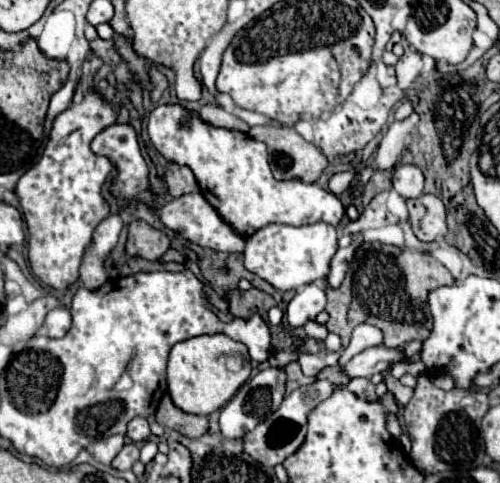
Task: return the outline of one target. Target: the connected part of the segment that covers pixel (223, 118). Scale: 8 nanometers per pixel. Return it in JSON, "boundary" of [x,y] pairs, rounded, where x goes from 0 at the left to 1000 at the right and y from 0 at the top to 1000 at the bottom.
{"boundary":[[[412,215],[400,228],[400,244],[424,261],[440,261],[440,265],[456,265],[456,269],[480,269],[480,273],[496,273],[496,257],[484,253],[480,244],[472,244],[468,236],[448,232],[444,224],[428,219],[428,215]]]}

